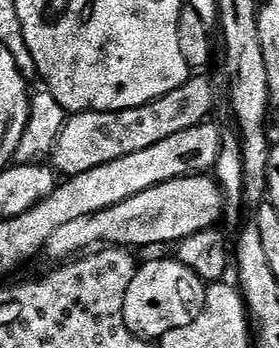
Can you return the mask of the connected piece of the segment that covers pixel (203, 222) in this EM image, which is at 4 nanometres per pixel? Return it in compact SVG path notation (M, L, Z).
M211 174L186 176L165 182L161 186L153 186L141 194L133 194L133 198L125 198L125 202L117 202L117 206L101 210L97 214L89 214L83 218L77 218L68 222L47 239L45 252L55 259L55 262L63 262L68 258L78 257L96 246L120 246L129 250L138 250L150 243L163 243L168 246L178 245L179 241L197 234L206 228L216 227L225 212L223 191L219 188L219 181Z

